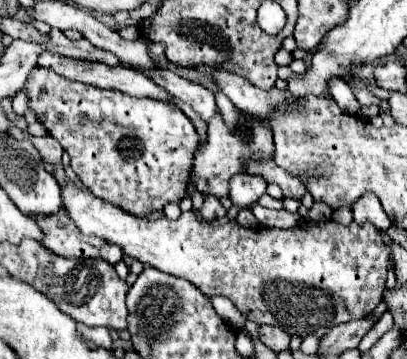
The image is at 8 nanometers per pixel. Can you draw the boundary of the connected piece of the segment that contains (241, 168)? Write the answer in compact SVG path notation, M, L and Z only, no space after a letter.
M216 110L214 118L208 122L208 138L206 144L200 146L194 154L194 162L190 168L190 182L194 184L194 192L200 192L202 196L218 196L224 198L228 196L228 182L234 174L246 172L246 164L252 158L266 158L270 160L274 156L274 140L272 140L272 128L270 120L264 118L254 118L250 114L242 114L242 120L238 126L230 128L224 120L222 114Z

